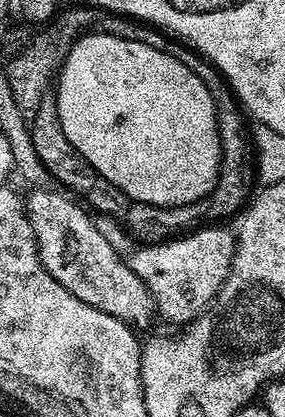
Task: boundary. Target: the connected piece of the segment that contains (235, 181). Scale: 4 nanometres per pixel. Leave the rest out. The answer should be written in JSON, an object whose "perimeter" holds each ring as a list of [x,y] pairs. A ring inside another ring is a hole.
{"perimeter":[[[135,20],[132,26],[126,27],[124,39],[137,40],[141,44],[149,44],[149,48],[169,52],[169,56],[177,56],[177,60],[184,62],[189,68],[189,72],[197,72],[197,76],[201,76],[205,88],[209,88],[209,92],[215,101],[219,143],[223,153],[219,158],[219,179],[215,181],[215,187],[201,200],[184,206],[143,206],[140,202],[133,204],[125,224],[131,228],[131,234],[136,238],[136,243],[147,244],[152,240],[163,240],[168,236],[175,236],[180,232],[202,227],[204,224],[223,224],[226,223],[226,218],[233,217],[232,219],[234,219],[248,205],[253,194],[253,189],[251,190],[251,178],[253,182],[253,142],[249,137],[249,126],[247,130],[248,119],[241,109],[241,103],[236,98],[235,91],[231,89],[222,72],[211,65],[202,54],[192,50],[182,41],[152,28],[150,25]]]}

